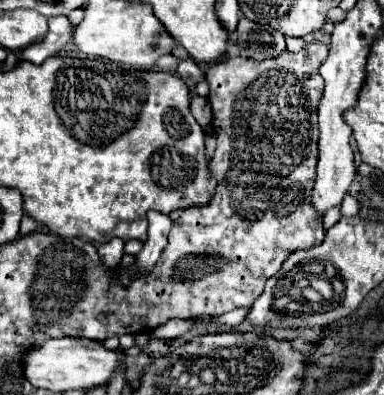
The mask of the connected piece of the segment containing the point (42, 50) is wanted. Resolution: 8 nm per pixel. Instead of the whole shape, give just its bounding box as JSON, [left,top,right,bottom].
[18,16,74,64]

